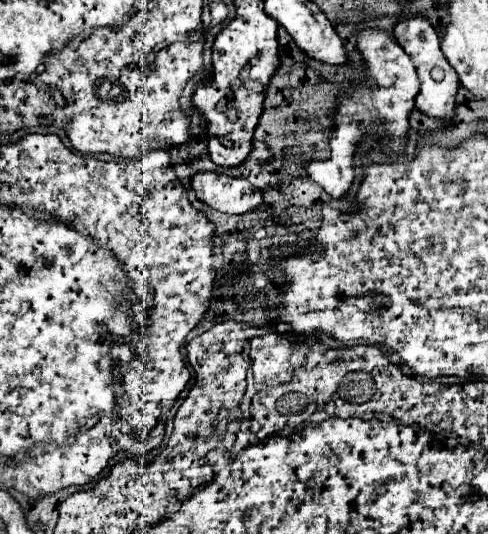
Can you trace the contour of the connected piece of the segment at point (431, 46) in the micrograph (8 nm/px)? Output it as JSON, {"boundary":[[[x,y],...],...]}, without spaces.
{"boundary":[[[412,16],[412,18],[398,18],[394,24],[394,38],[396,42],[412,56],[414,68],[420,78],[420,92],[416,96],[416,108],[432,118],[452,120],[454,116],[454,104],[456,104],[456,88],[458,88],[458,74],[452,70],[448,60],[444,58],[440,50],[440,40],[428,18]]]}

